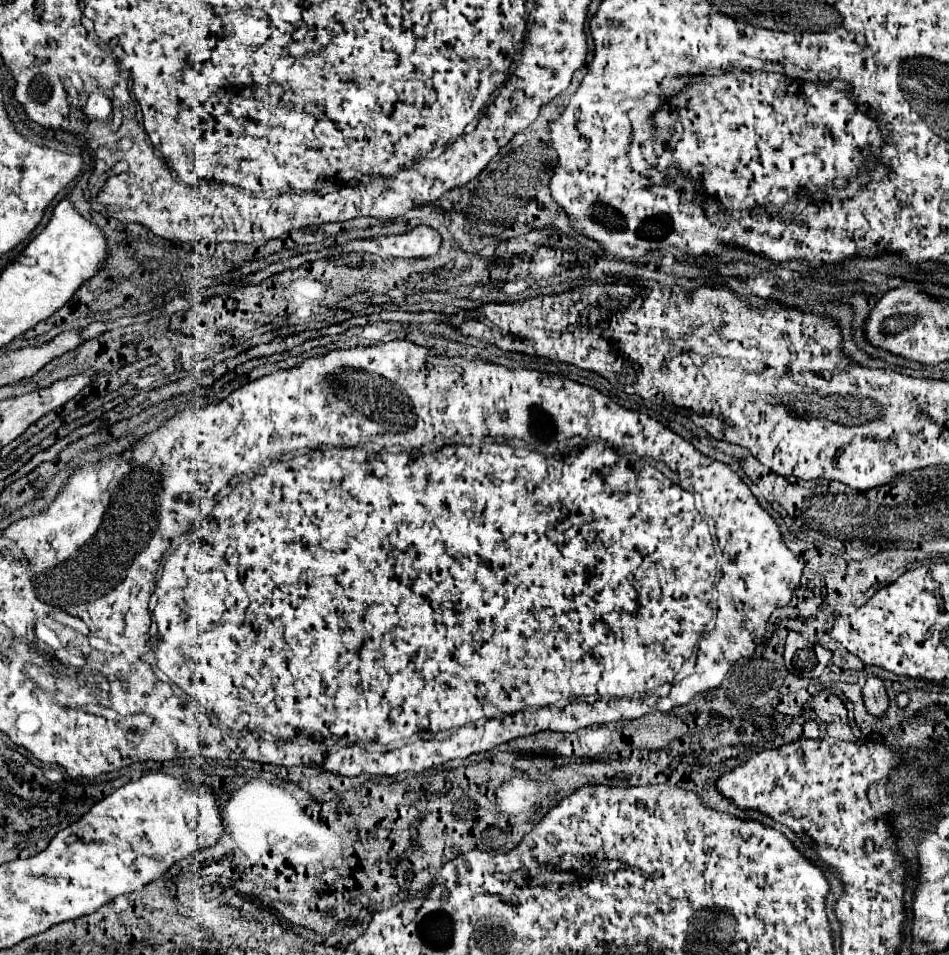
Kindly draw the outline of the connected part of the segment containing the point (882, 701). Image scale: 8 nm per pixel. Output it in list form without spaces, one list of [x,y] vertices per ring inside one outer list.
[[[869,677],[863,685],[863,701],[871,715],[883,715],[883,709],[887,707],[889,699],[883,689],[883,681],[879,677]]]

